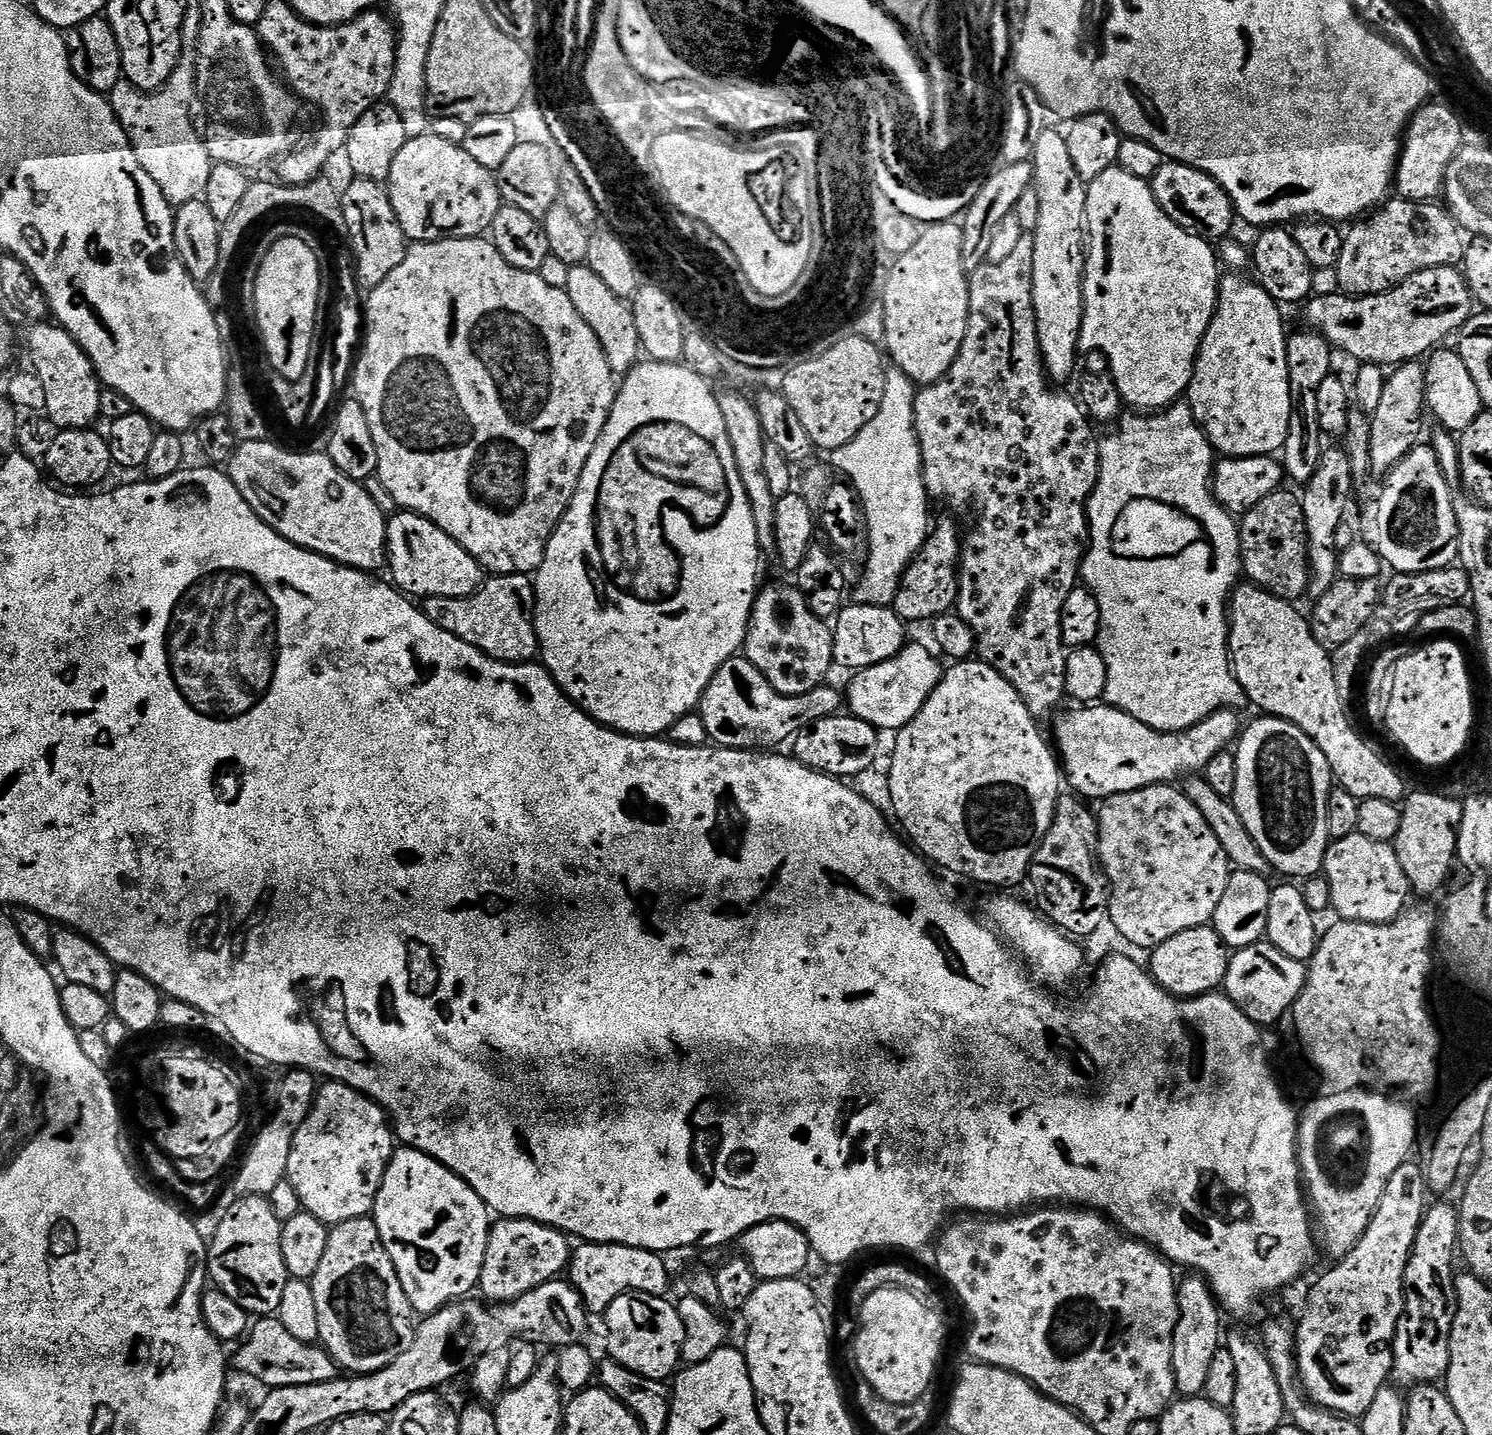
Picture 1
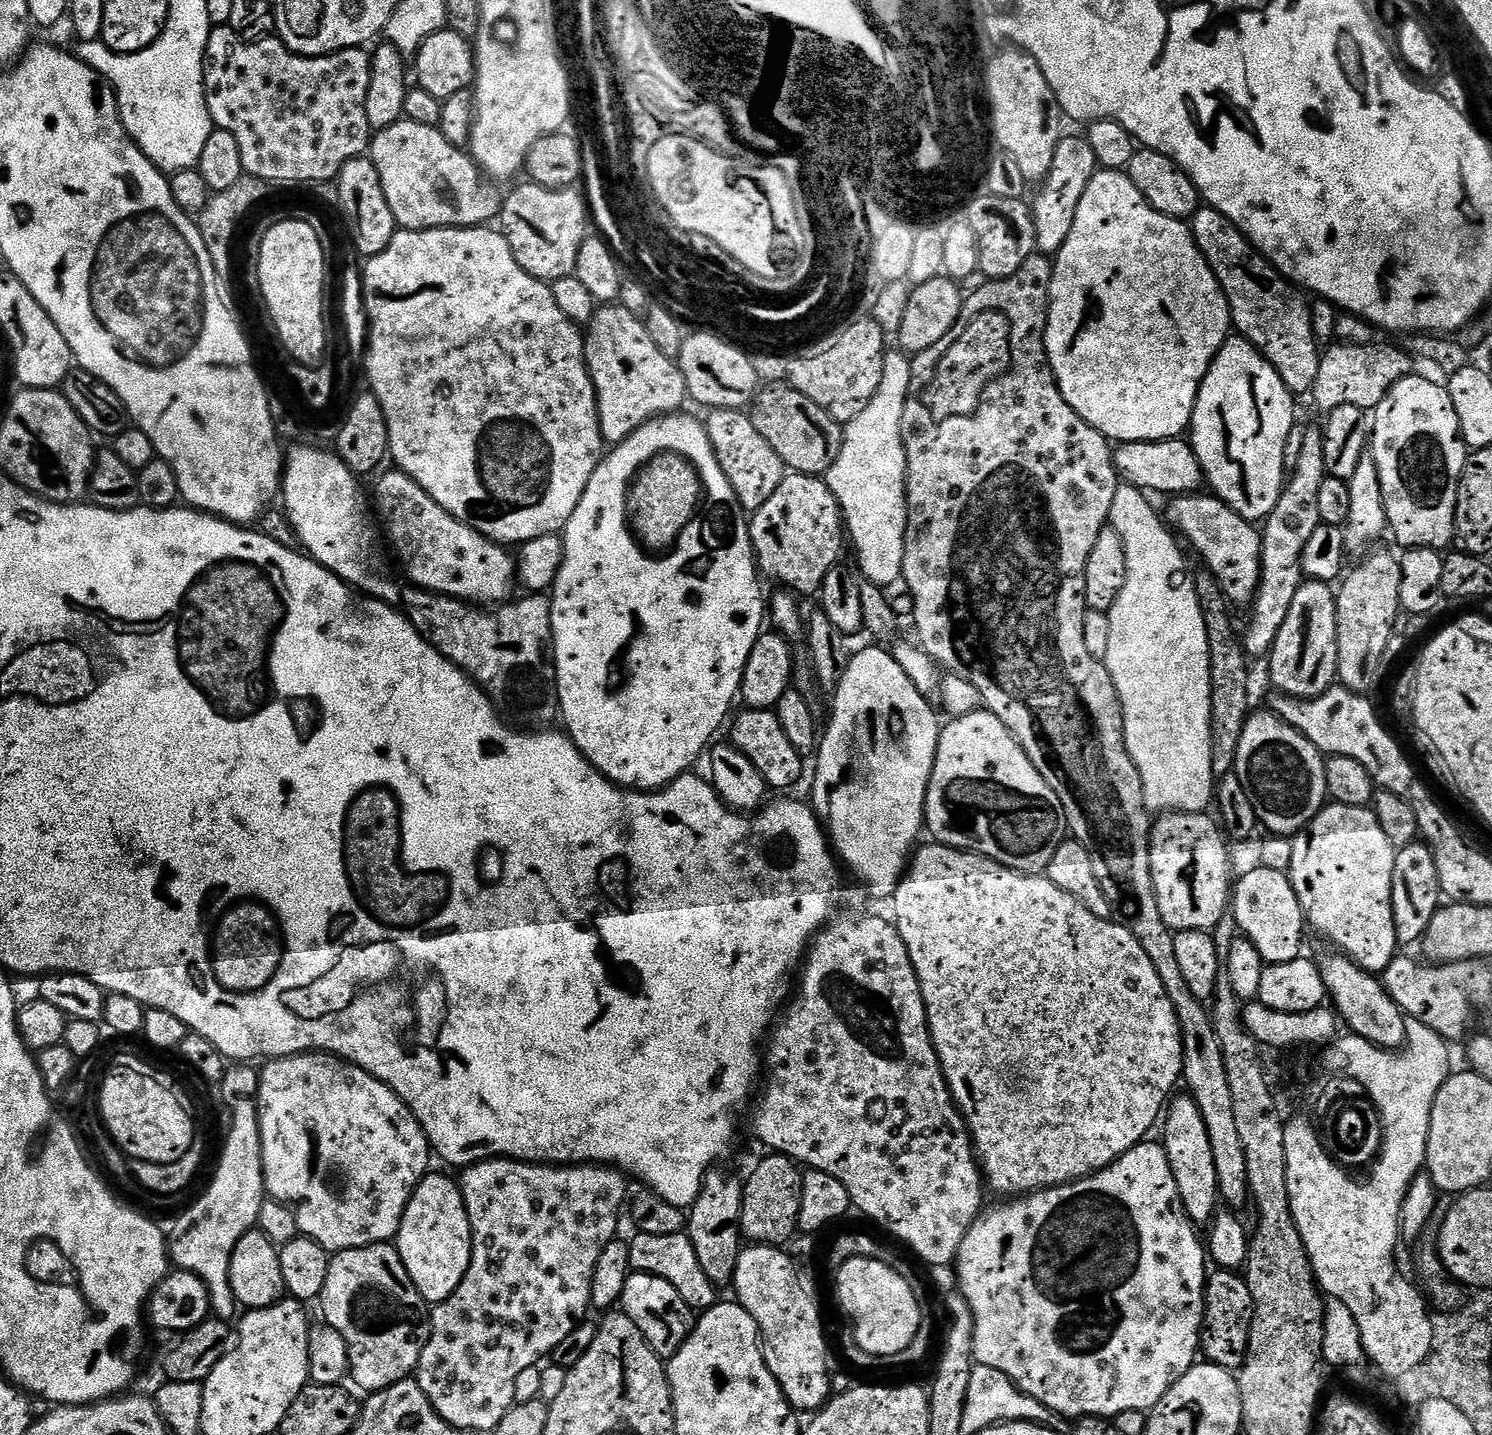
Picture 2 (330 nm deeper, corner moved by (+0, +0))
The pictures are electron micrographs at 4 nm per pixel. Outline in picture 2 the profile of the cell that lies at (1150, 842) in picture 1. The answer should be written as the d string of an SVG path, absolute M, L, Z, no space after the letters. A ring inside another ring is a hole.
M1169 812L1161 815L1152 825L1150 846L1150 870L1154 878L1154 890L1158 898L1158 910L1164 925L1173 933L1186 930L1206 932L1215 929L1215 924L1230 912L1234 876L1228 873L1229 841L1221 825L1204 812Z

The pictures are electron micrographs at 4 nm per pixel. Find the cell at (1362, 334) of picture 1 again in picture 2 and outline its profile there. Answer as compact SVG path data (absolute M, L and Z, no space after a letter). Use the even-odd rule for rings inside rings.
M1207 206L1200 207L1191 219L1190 227L1198 250L1206 258L1210 270L1216 275L1226 294L1226 302L1230 306L1232 315L1232 328L1245 340L1251 342L1272 363L1282 382L1293 394L1311 393L1314 382L1318 378L1322 348L1314 338L1314 330L1310 322L1312 309L1309 301L1307 299L1304 301L1292 281L1284 279L1279 270L1248 241L1247 236L1218 210Z

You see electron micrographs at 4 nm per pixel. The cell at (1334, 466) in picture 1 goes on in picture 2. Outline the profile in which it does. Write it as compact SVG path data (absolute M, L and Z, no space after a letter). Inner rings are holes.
M1308 580L1301 584L1298 594L1294 594L1290 614L1286 614L1286 622L1282 622L1282 630L1278 630L1278 638L1266 660L1277 693L1294 696L1297 700L1313 700L1315 696L1321 696L1326 689L1337 683L1336 597L1337 593L1321 580Z

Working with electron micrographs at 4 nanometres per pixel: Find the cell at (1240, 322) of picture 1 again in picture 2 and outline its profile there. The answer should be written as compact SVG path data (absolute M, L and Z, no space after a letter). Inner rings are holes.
M1239 334L1233 335L1223 346L1220 347L1216 357L1212 359L1212 365L1206 374L1206 378L1202 382L1202 386L1198 390L1198 398L1196 399L1194 414L1192 415L1192 422L1190 425L1190 443L1192 449L1196 451L1196 457L1204 471L1207 487L1211 489L1219 499L1223 500L1225 504L1232 507L1233 510L1246 521L1263 522L1267 520L1268 515L1274 510L1274 506L1278 506L1280 492L1286 486L1286 473L1283 466L1283 450L1286 447L1286 438L1290 434L1292 425L1297 423L1298 420L1298 416L1296 416L1296 404L1292 400L1295 400L1294 394L1282 382L1282 378L1274 370L1272 363L1270 363L1251 342L1245 340L1244 337Z

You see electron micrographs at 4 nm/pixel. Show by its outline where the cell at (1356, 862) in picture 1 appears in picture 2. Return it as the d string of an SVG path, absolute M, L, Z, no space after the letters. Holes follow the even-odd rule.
M1335 802L1329 803L1321 808L1314 819L1307 824L1304 829L1291 837L1294 846L1294 854L1290 857L1290 866L1288 867L1288 881L1294 886L1294 894L1298 894L1298 902L1304 911L1305 921L1312 924L1329 940L1329 945L1335 946L1339 951L1348 956L1359 968L1373 974L1383 974L1390 966L1391 962L1398 955L1398 945L1396 942L1396 931L1394 930L1394 910L1392 909L1392 883L1394 882L1394 862L1396 861L1397 848L1386 838L1386 833L1382 831L1382 826L1378 826L1378 818L1371 807L1365 806L1346 806Z

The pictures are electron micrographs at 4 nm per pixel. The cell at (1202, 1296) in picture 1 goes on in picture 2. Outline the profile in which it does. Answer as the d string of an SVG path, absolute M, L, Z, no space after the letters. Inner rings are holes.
M1177 1095L1167 1105L1166 1115L1162 1120L1162 1128L1164 1124L1162 1143L1164 1152L1168 1155L1170 1170L1174 1174L1174 1182L1178 1182L1182 1206L1193 1224L1203 1226L1204 1223L1207 1225L1218 1212L1216 1206L1220 1200L1218 1170L1214 1170L1214 1154L1210 1150L1210 1134L1206 1134L1206 1121L1202 1118L1202 1110L1198 1110L1191 1095L1183 1095Z

